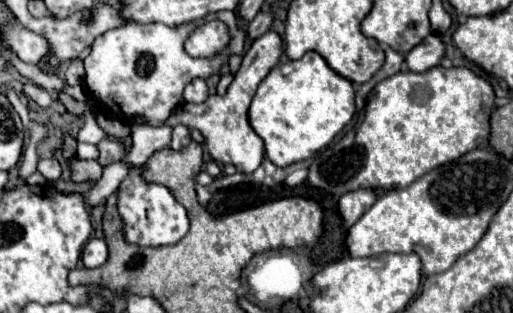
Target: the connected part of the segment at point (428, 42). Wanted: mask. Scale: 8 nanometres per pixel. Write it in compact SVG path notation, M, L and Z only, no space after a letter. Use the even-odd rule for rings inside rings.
M428 34L416 48L412 48L406 56L408 70L412 72L426 72L440 64L444 56L444 42L438 34Z

